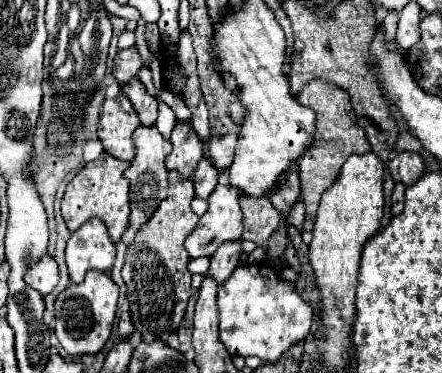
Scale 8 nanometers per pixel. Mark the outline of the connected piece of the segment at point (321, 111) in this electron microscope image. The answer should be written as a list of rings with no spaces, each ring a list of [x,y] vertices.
[[[310,81],[310,85],[304,85],[302,93],[298,95],[298,101],[316,111],[316,145],[312,149],[308,149],[308,155],[304,155],[298,161],[300,185],[302,185],[302,203],[306,205],[304,231],[314,231],[316,211],[318,211],[322,193],[334,185],[346,159],[354,153],[356,155],[368,153],[370,143],[366,139],[364,129],[356,121],[348,93],[344,93],[342,89],[328,85],[328,81]]]

